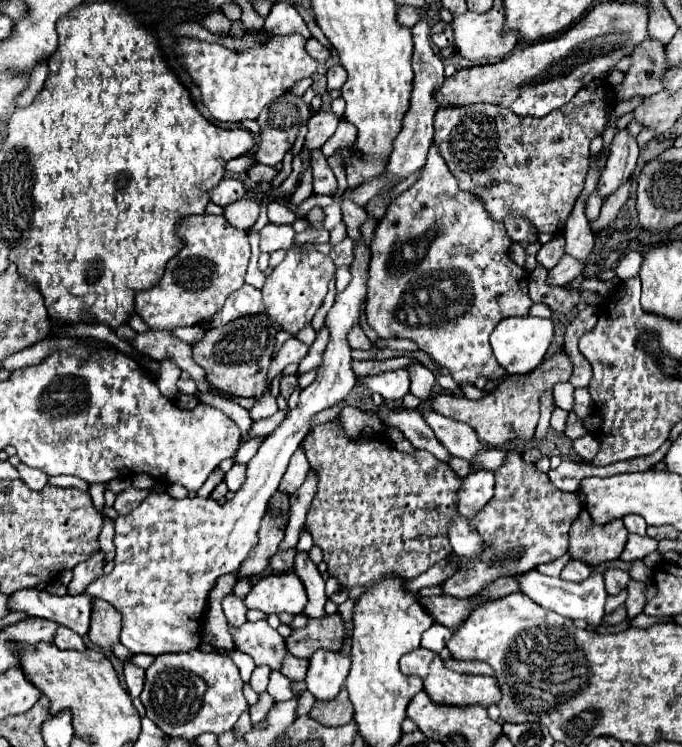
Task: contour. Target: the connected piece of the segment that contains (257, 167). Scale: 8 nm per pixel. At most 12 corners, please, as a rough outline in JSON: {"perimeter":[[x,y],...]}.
{"perimeter":[[253,164],[247,178],[255,184],[273,182],[275,168]]}

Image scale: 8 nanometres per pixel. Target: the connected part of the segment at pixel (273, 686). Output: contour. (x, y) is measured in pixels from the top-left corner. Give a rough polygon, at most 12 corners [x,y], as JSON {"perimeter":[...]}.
{"perimeter":[[271,672],[267,692],[276,702],[294,697],[291,681]]}

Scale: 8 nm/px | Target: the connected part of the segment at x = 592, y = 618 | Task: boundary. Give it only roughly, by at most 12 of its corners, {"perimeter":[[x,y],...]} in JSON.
{"perimeter":[[537,570],[513,574],[539,606],[601,624],[601,572],[567,582]]}

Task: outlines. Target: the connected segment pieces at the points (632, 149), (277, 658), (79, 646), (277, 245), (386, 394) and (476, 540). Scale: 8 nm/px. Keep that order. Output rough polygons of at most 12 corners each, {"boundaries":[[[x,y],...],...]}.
{"boundaries":[[[617,132],[607,168],[599,178],[603,200],[631,176],[639,156],[637,142]],[[267,620],[231,628],[235,650],[255,666],[281,668],[285,640]],[[59,626],[55,646],[61,650],[85,650],[83,638]],[[267,224],[261,232],[261,252],[289,250],[293,228]],[[405,368],[357,376],[387,400],[403,398],[411,384]],[[453,518],[449,528],[453,552],[477,558],[485,548],[467,518]]]}

